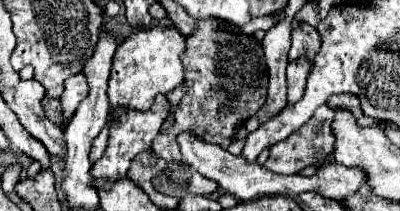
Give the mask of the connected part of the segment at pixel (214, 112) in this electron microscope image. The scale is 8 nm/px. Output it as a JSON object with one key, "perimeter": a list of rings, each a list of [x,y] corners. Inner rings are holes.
{"perimeter":[[[198,21],[194,35],[186,37],[186,53],[182,63],[186,67],[186,95],[176,109],[176,125],[166,135],[158,135],[152,143],[152,151],[164,161],[180,159],[180,151],[174,141],[180,131],[194,131],[200,139],[218,143],[226,149],[234,137],[234,129],[252,117],[266,101],[268,73],[262,45],[226,21]],[[224,91],[226,97],[236,97],[234,113],[222,111]]]}

